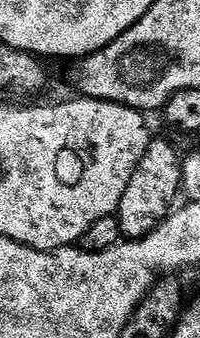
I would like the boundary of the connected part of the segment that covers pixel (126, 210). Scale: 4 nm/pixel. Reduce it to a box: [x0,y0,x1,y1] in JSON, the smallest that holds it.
[117,141,183,239]

